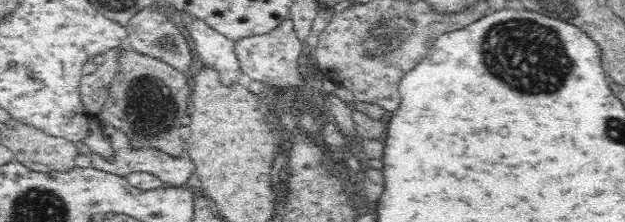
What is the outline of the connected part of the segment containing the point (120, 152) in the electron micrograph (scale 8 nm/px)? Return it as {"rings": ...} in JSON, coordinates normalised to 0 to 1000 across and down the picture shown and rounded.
{"rings":[[[165,572],[163,590],[171,635],[178,644],[181,712],[179,721],[170,721],[154,689],[146,694],[147,752],[150,761],[160,770],[166,766],[168,775],[176,775],[195,797],[203,793],[213,770],[234,775],[250,793],[269,838],[298,833],[298,815],[304,788],[312,775],[312,743],[306,716],[298,716],[291,703],[280,712],[278,703],[262,694],[261,680],[246,667],[227,667],[226,676],[218,676],[208,658],[208,640],[202,626],[202,604],[197,604],[192,586],[184,581],[182,572]]]}

